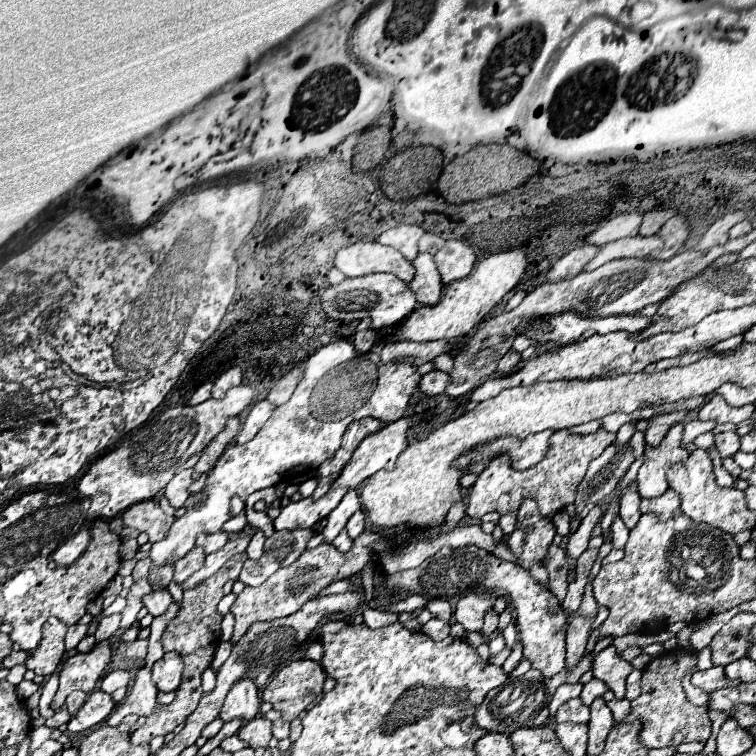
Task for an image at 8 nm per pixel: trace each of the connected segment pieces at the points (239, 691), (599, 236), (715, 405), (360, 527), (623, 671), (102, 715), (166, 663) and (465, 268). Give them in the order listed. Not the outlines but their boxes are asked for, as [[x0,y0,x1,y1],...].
[[220,679,260,723],[586,213,642,245],[698,395,754,423],[346,509,366,539],[594,645,632,699],[68,689,116,733],[152,653,184,691],[434,239,476,285]]

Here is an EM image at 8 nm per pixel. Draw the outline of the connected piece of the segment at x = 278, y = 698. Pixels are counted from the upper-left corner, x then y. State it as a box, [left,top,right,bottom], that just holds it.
[262,659,326,721]

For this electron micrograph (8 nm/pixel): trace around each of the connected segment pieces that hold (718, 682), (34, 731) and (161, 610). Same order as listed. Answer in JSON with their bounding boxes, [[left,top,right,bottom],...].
[[692,667,724,693],[29,726,53,754],[142,589,172,617]]

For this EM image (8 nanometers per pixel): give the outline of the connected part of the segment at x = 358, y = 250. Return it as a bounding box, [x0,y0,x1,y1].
[334,241,414,281]

